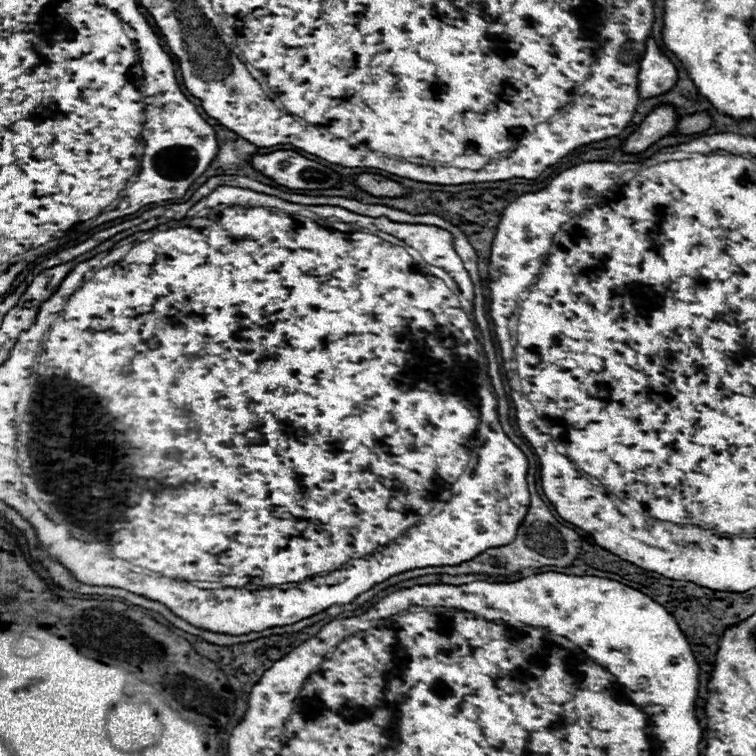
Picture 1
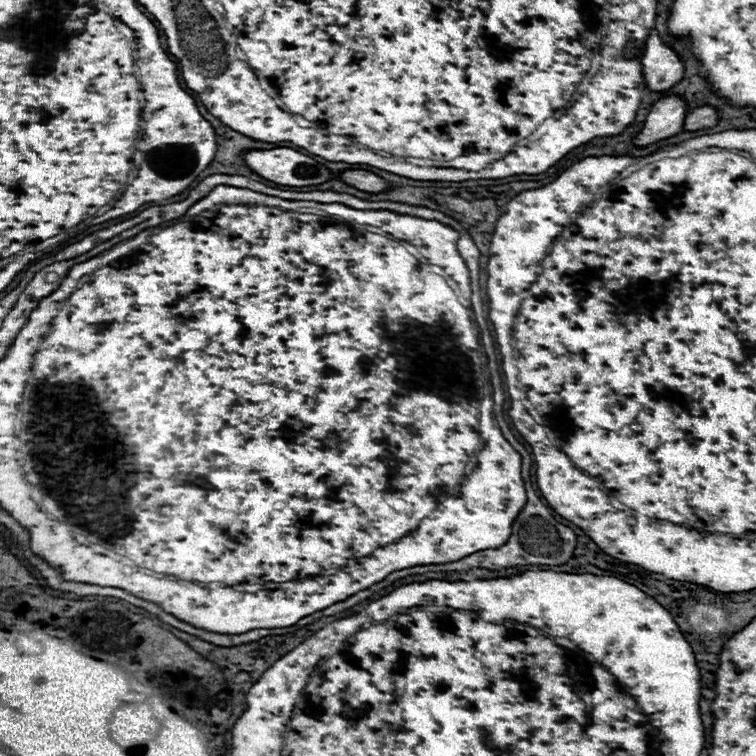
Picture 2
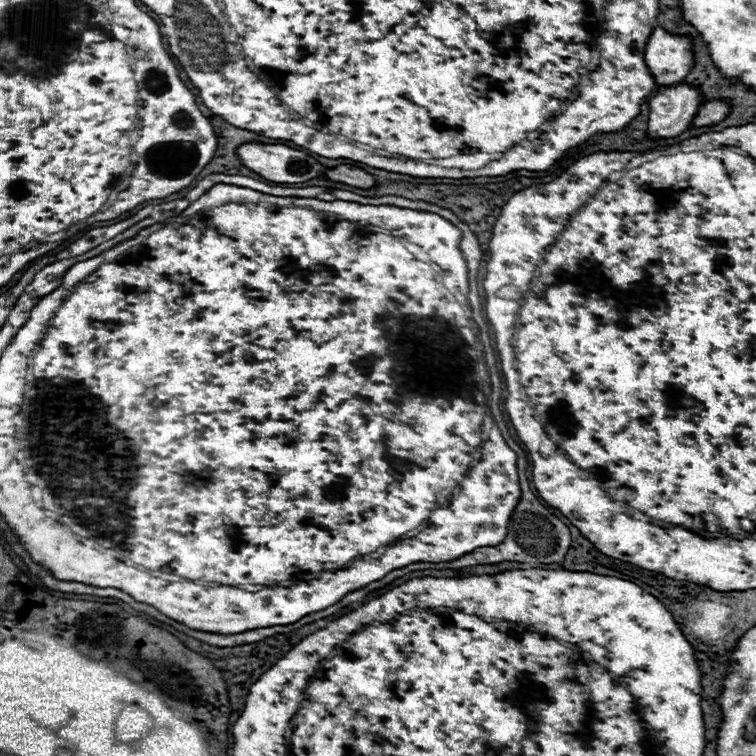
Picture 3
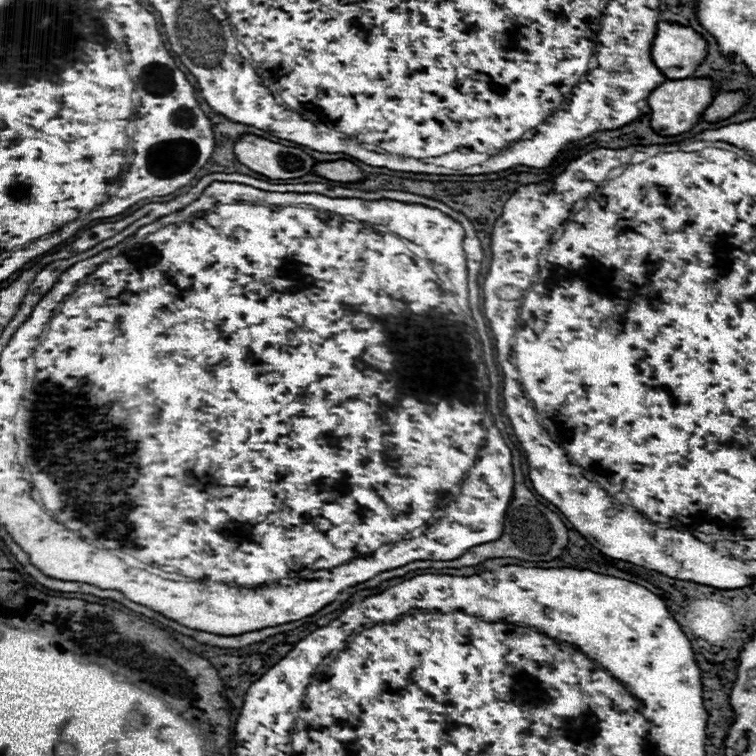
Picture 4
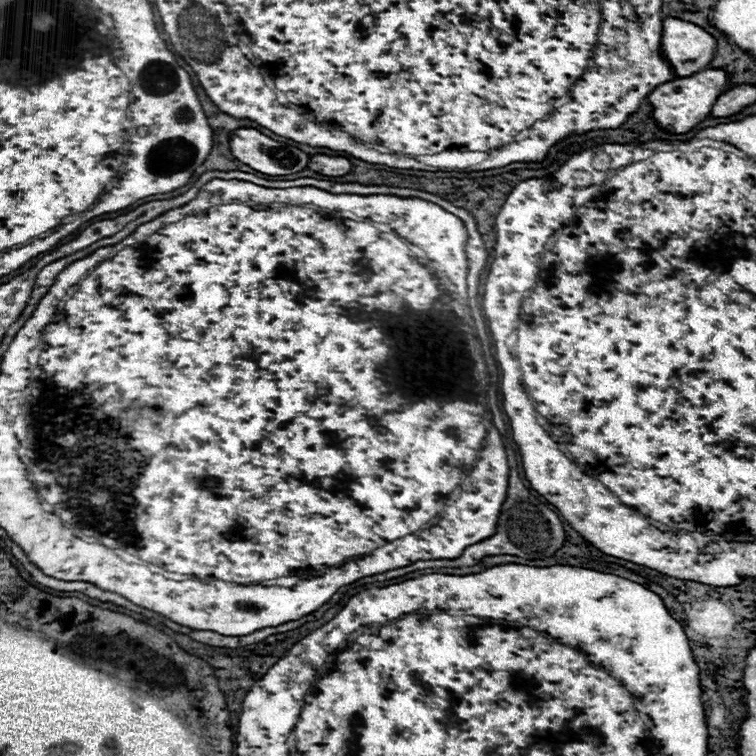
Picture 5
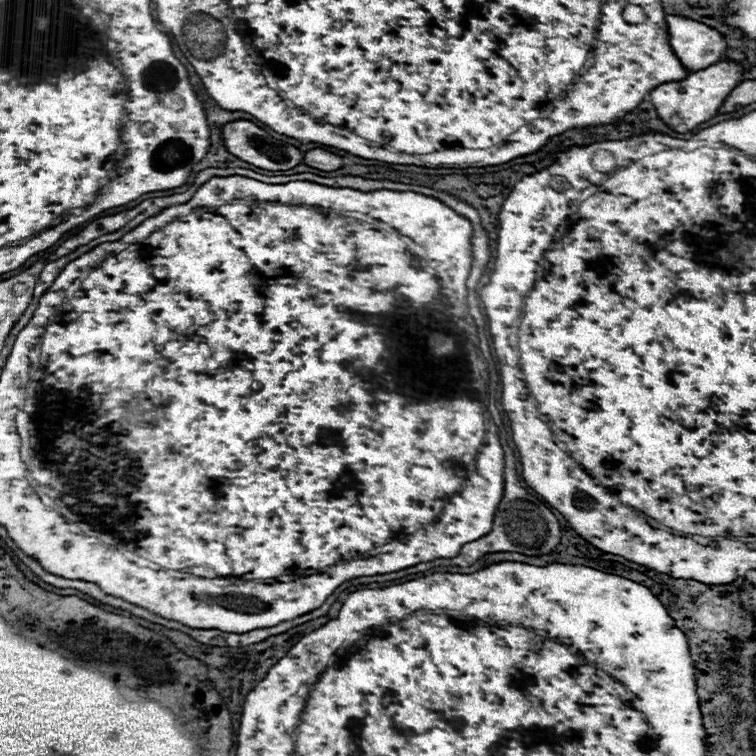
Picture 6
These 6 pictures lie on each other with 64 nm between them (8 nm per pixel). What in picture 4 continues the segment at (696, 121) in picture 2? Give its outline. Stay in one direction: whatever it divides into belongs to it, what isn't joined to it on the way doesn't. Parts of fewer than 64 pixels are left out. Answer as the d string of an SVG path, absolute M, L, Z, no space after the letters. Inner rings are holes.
M722 92L714 98L714 102L706 108L702 120L704 122L718 122L724 118L730 118L734 112L738 112L748 100L748 94L744 92Z

